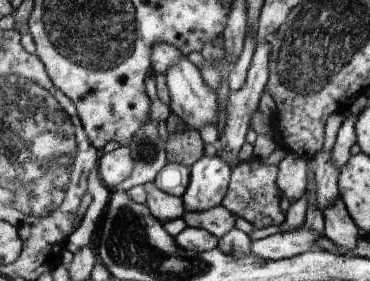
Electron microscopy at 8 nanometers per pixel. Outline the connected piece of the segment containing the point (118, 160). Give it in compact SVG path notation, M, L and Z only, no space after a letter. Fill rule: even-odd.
M119 146L112 152L104 152L98 165L99 178L110 190L126 181L136 168L136 158L128 146Z

